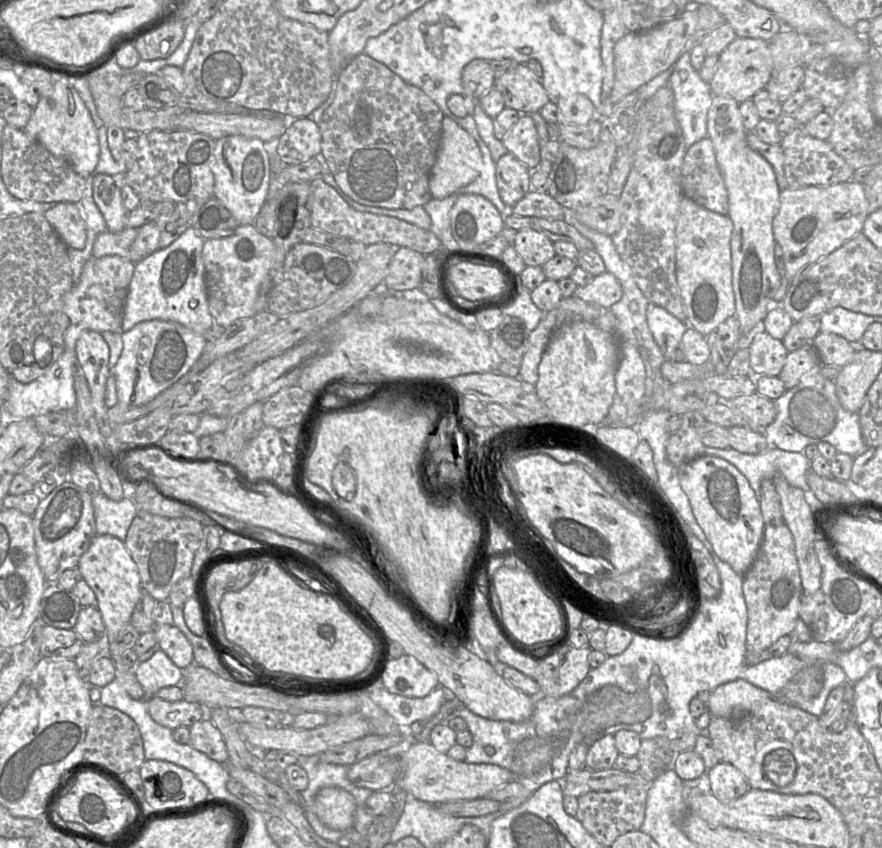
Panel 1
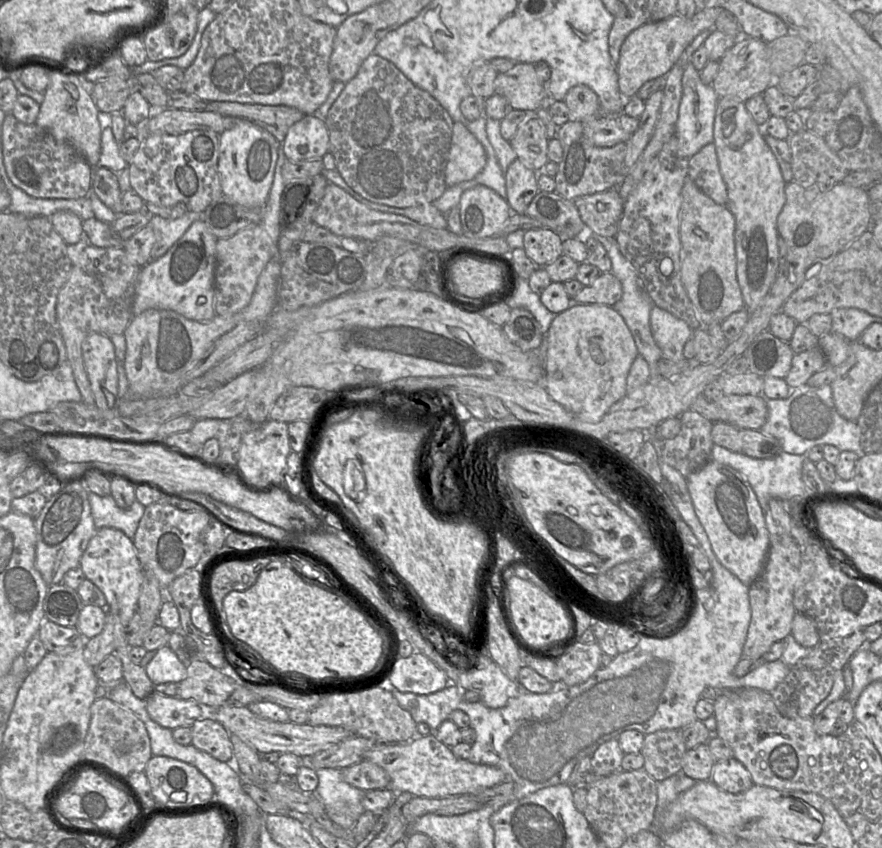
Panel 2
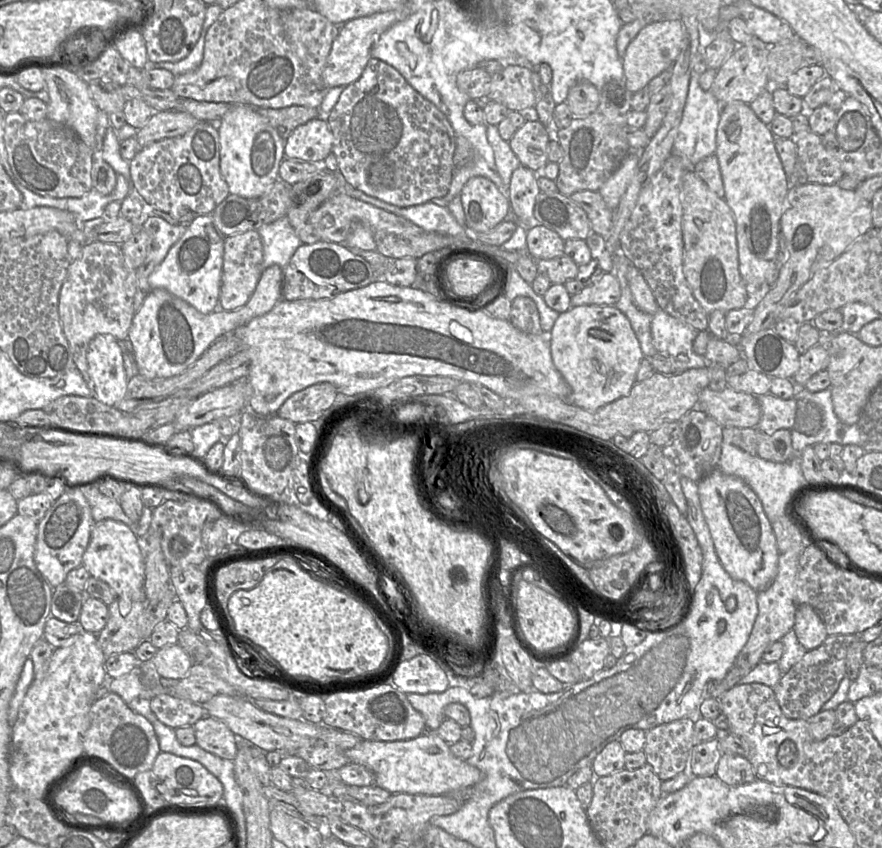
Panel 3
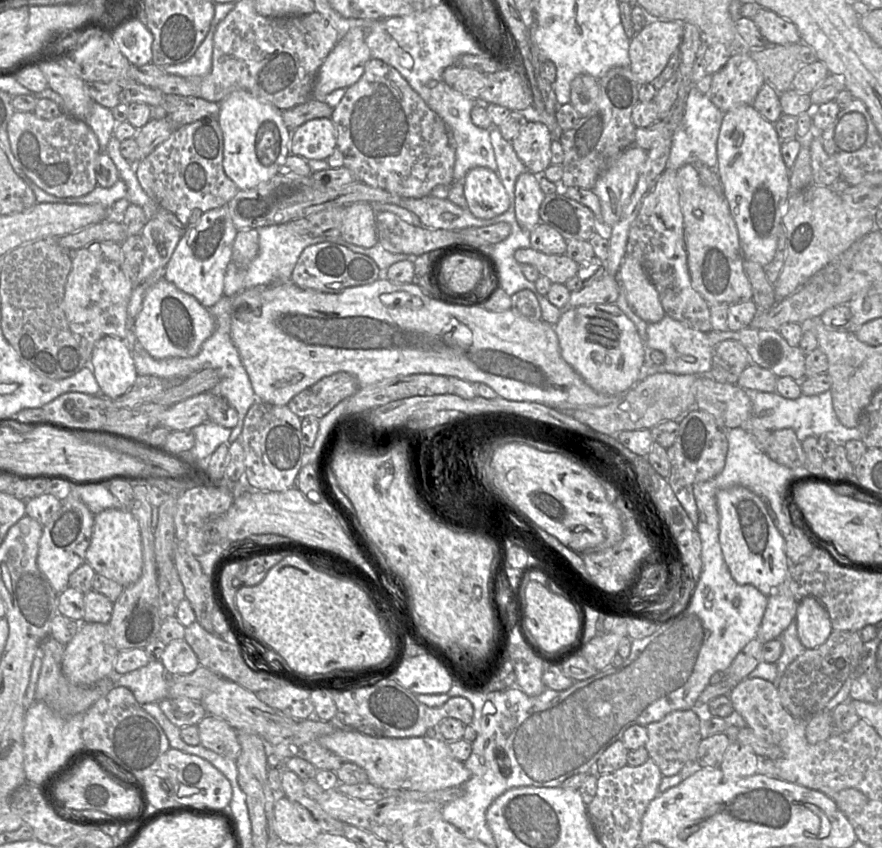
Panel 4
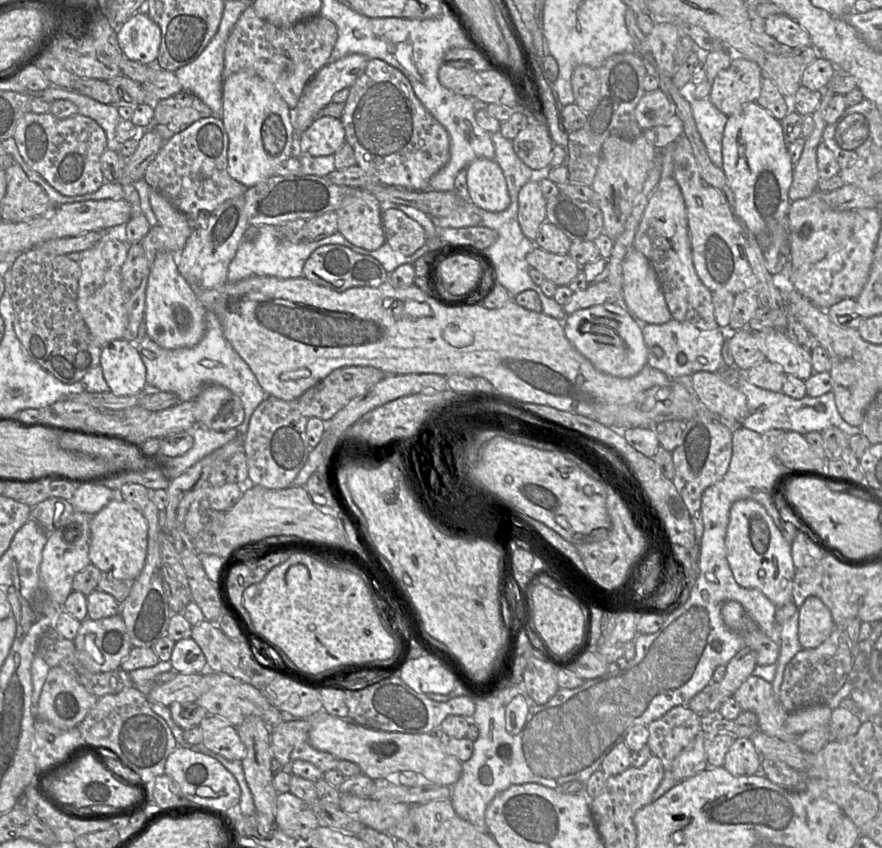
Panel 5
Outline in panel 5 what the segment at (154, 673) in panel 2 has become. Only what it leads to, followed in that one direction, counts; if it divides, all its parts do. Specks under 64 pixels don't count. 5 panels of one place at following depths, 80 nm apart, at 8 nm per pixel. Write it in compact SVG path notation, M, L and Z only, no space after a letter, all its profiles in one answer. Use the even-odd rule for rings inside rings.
M190 638L177 641L169 660L173 669L190 675L207 671L207 660L199 645Z

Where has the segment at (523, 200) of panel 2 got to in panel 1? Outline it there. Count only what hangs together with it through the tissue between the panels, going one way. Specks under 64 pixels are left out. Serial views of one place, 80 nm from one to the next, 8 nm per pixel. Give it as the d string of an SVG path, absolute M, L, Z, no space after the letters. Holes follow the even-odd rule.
M506 153L496 162L496 181L500 198L508 206L514 206L531 191L531 170L512 153Z

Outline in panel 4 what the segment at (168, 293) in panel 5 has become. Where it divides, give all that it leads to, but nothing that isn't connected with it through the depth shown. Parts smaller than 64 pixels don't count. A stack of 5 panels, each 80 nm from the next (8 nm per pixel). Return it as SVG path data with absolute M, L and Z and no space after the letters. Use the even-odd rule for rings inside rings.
M164 277L148 290L141 310L133 321L133 333L137 341L156 359L195 356L214 330L215 321L209 309Z

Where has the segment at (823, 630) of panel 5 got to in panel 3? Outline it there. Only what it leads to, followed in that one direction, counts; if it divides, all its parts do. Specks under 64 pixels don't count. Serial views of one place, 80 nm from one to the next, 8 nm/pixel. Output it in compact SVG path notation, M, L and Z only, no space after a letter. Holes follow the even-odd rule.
M809 604L797 606L793 630L807 651L819 647L828 636L822 618Z

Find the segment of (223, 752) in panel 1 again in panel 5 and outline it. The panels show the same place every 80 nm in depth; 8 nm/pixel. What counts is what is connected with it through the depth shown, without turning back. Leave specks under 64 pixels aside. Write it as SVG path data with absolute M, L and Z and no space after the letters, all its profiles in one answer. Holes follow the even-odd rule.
M208 715L199 725L202 729L203 744L211 751L228 760L242 760L246 748L237 728L217 715Z

